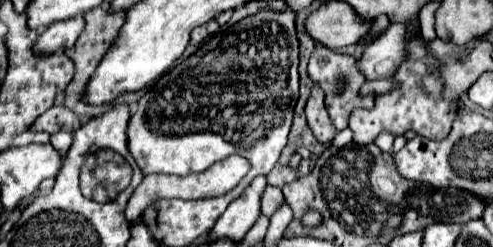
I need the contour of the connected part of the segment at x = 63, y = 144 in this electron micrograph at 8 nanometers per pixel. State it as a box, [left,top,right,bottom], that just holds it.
[51,131,73,155]

